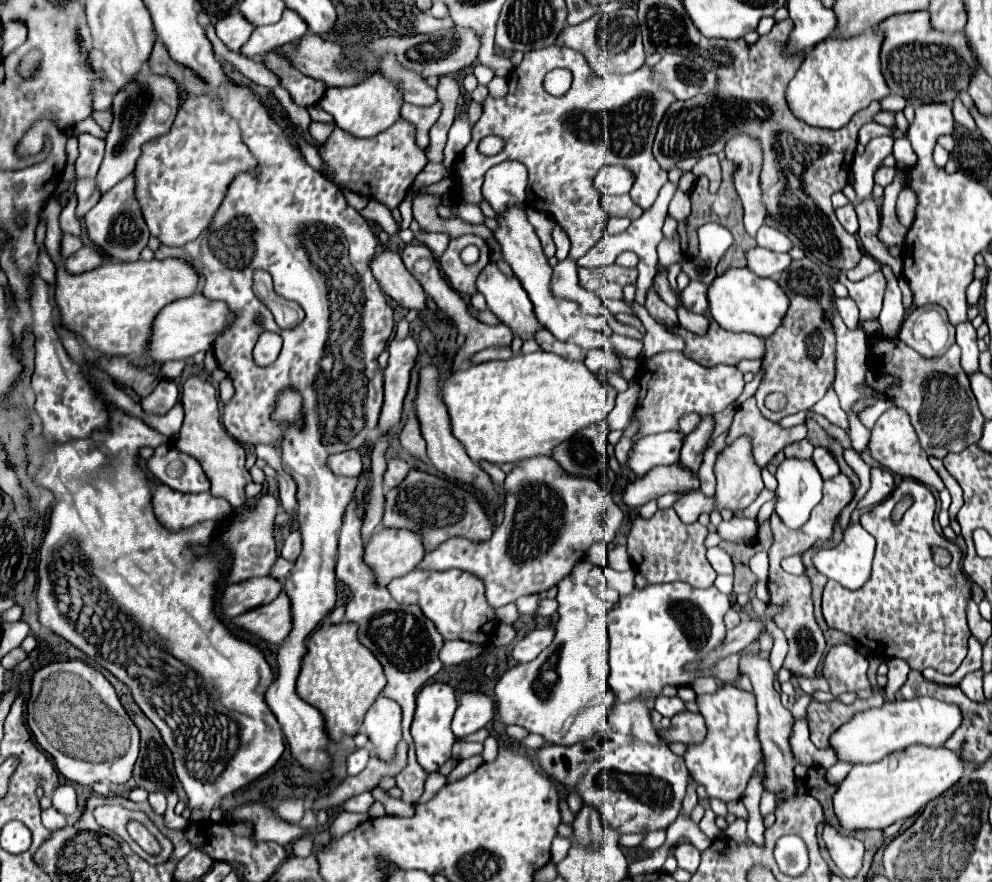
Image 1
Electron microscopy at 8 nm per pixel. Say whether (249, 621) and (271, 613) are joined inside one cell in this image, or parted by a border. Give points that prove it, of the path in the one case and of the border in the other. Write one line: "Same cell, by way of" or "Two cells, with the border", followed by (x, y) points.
Same cell, by way of (260, 620)

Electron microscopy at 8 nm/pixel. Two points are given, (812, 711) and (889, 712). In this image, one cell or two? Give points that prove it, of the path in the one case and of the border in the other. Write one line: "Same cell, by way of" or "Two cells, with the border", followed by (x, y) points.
Two cells, with the border (830, 747), (829, 738), (833, 732), (837, 731), (839, 726), (842, 726), (850, 717), (853, 717), (854, 713), (876, 707)

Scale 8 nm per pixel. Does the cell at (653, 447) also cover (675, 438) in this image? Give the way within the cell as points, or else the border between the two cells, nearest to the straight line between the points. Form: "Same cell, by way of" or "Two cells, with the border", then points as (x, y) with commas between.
Same cell, by way of (664, 445)

